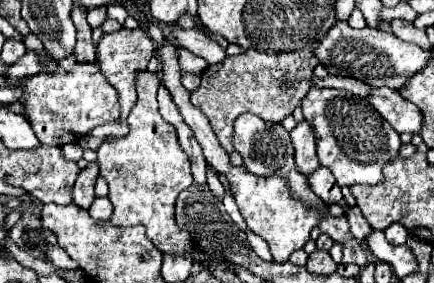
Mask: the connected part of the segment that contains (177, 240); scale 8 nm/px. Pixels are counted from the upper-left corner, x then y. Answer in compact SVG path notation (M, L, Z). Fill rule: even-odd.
M137 71L137 103L127 117L129 133L125 137L107 137L97 149L97 163L101 177L109 185L109 201L113 203L113 215L109 223L117 227L143 225L147 237L161 253L185 255L205 259L209 255L193 247L193 239L187 231L181 231L173 219L173 207L177 195L193 183L189 159L177 143L177 133L171 123L165 123L157 109L157 89L161 79L151 71Z

